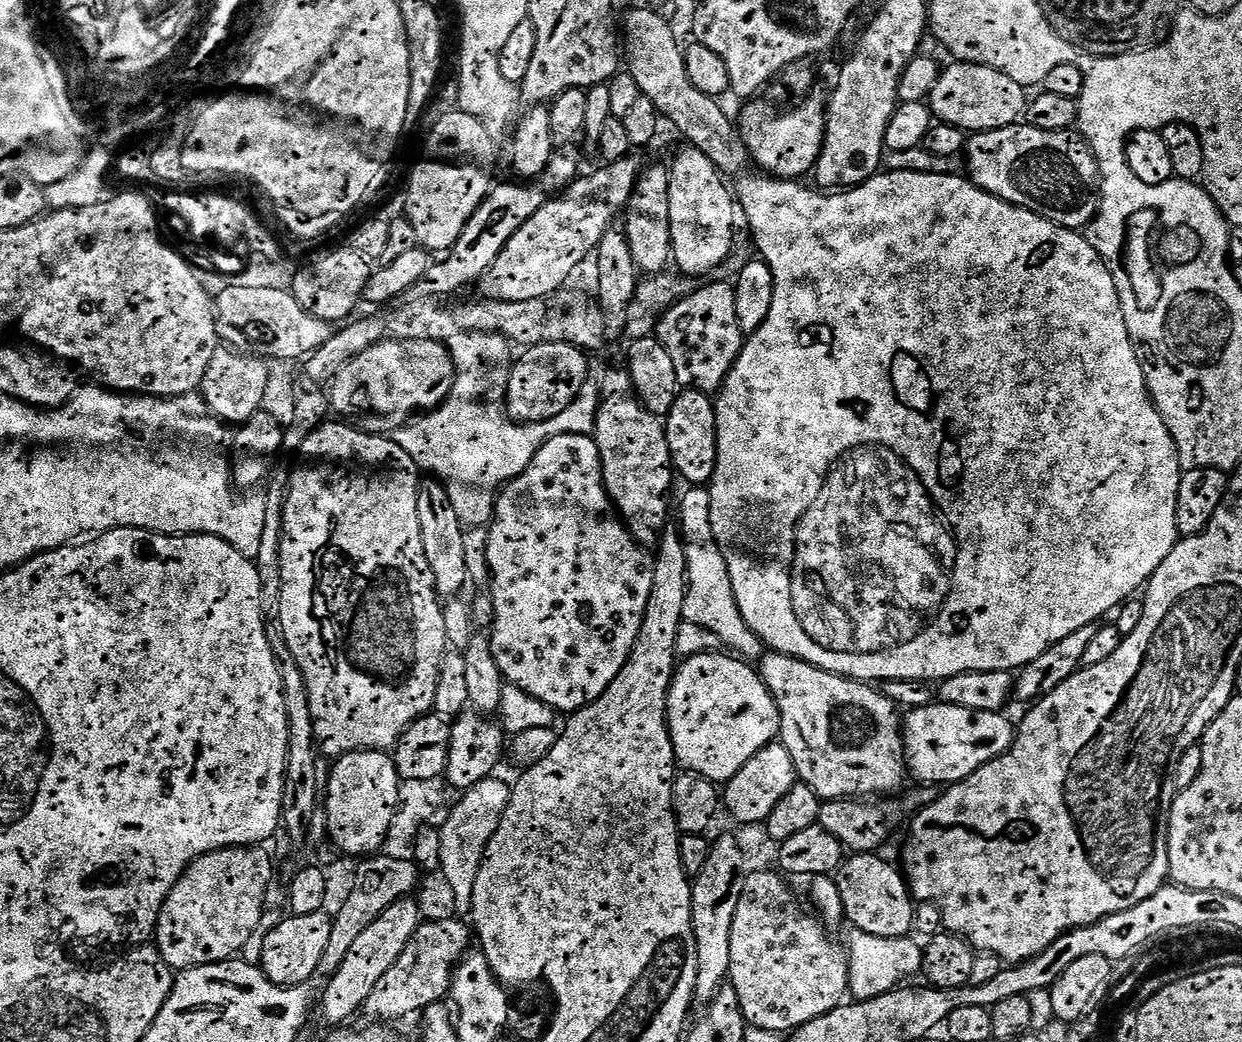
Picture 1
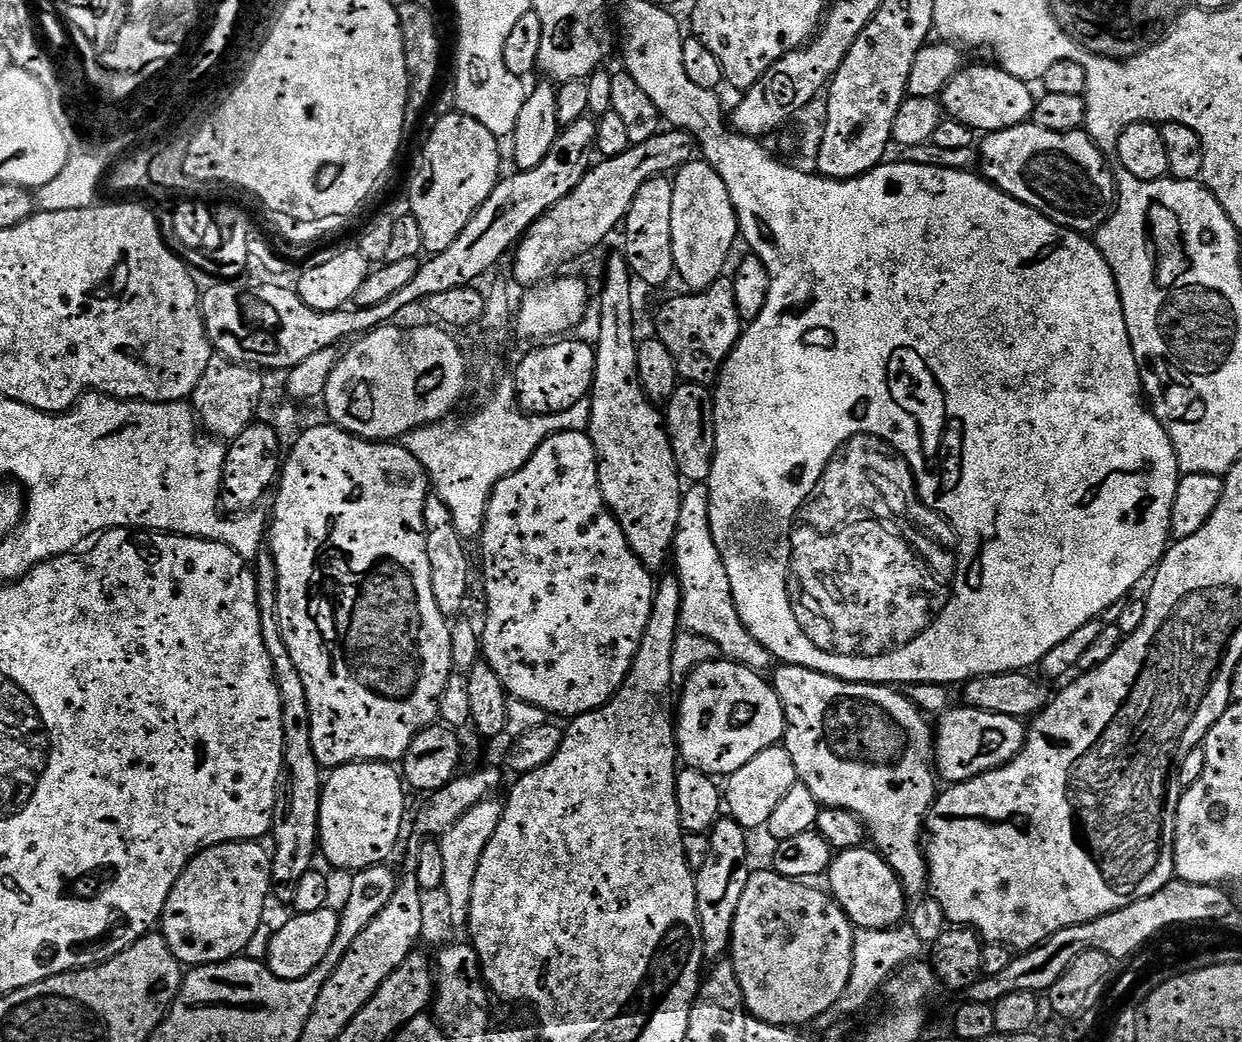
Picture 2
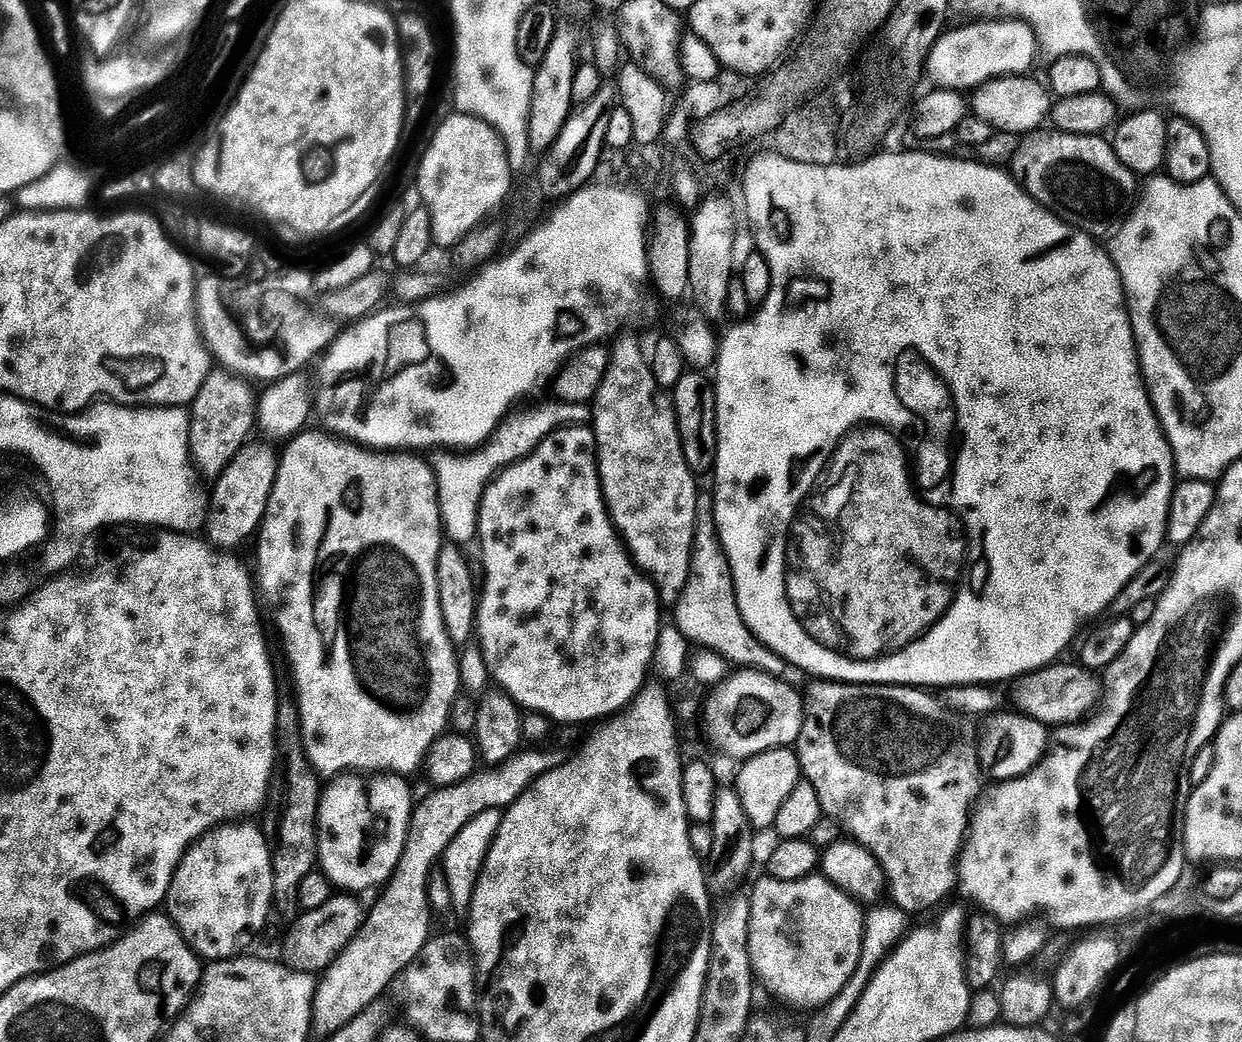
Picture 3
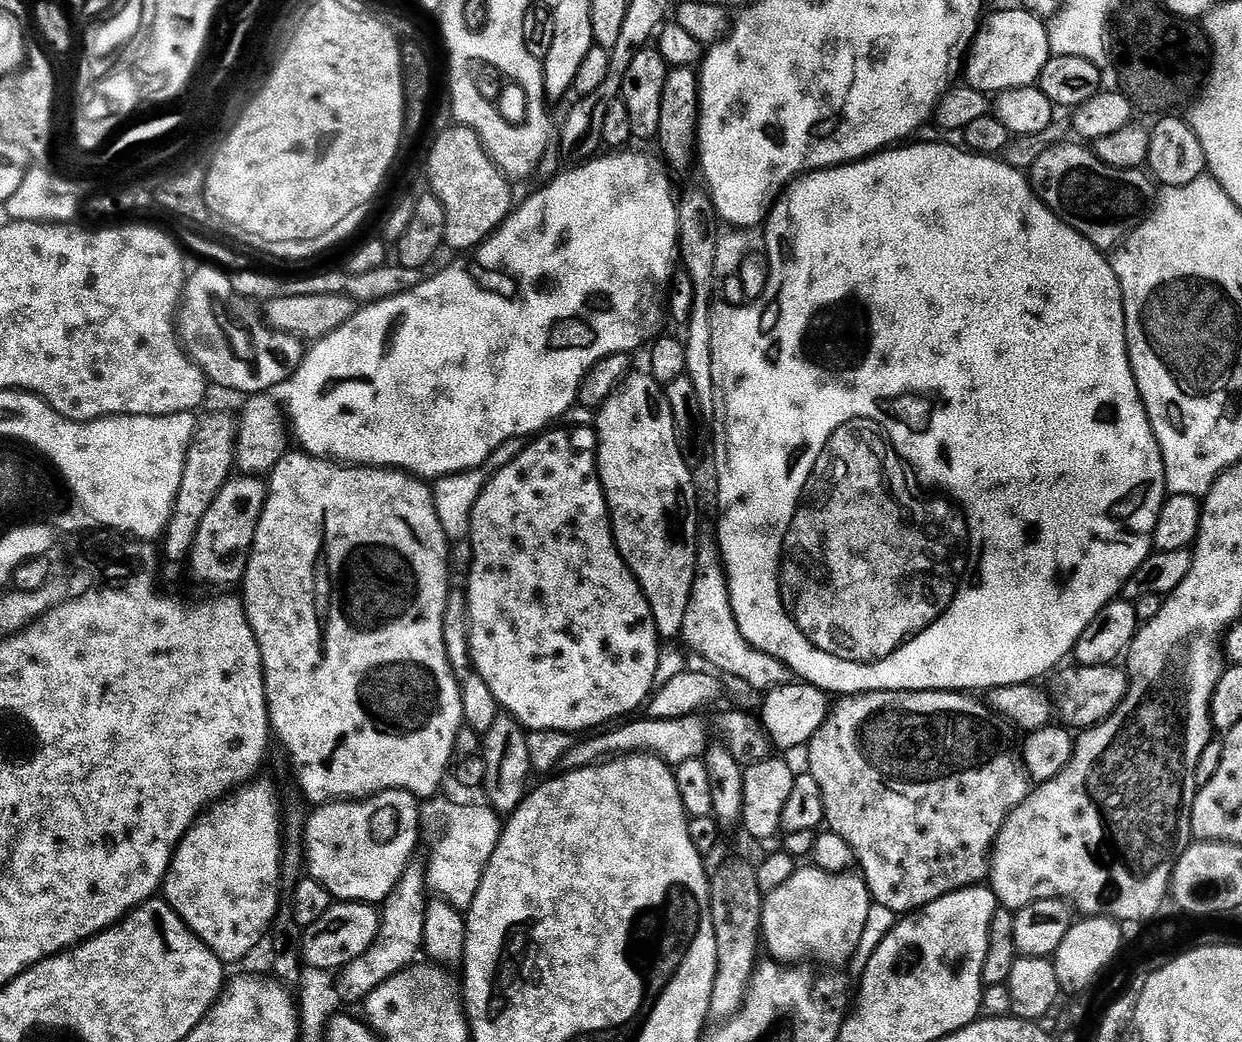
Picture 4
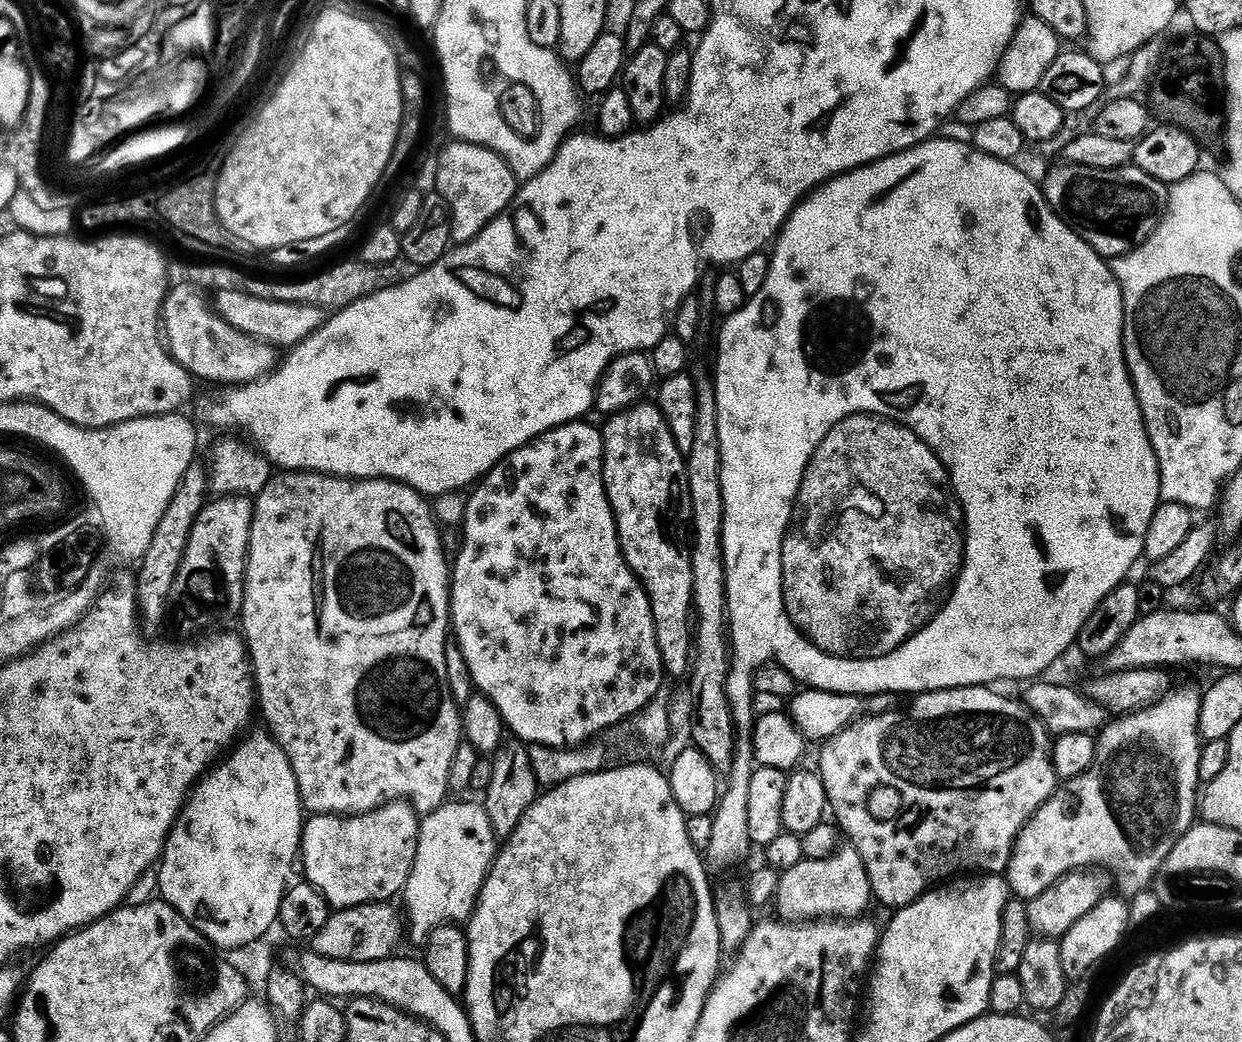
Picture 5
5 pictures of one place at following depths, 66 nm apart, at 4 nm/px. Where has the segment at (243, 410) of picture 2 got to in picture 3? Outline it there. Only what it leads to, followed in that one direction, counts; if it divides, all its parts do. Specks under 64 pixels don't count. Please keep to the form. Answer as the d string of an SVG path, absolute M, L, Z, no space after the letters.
M213 370L209 372L206 382L202 386L202 390L198 390L196 399L192 401L190 405L190 419L188 421L188 451L190 453L190 460L193 465L198 469L204 476L209 476L209 478L215 478L223 474L226 470L226 466L232 459L240 452L241 448L245 447L249 443L248 435L254 432L254 427L257 425L256 409L258 407L258 396L254 391L252 393L253 385L247 380L241 380L240 377L232 375L231 372L226 372L223 370Z

